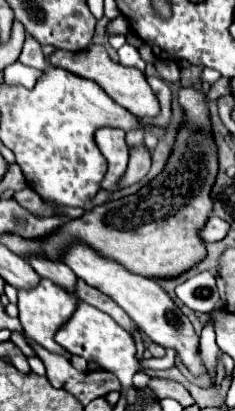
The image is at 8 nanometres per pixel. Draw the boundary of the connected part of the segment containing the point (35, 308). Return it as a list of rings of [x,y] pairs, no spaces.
[[[40,281],[40,285],[32,291],[18,291],[18,309],[20,309],[20,323],[22,323],[22,329],[24,329],[24,335],[30,341],[42,345],[50,353],[64,355],[69,360],[72,358],[72,354],[54,341],[56,331],[60,327],[64,327],[64,323],[68,323],[68,319],[76,311],[76,299],[70,293],[66,293],[58,285],[52,285],[52,281]]]

